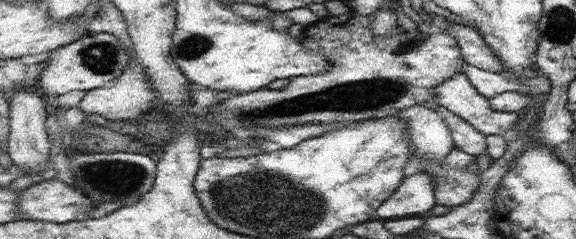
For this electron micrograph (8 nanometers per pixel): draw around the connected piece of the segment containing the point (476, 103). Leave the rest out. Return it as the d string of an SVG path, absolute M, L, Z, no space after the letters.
M463 71L457 72L457 74L445 80L444 83L435 87L434 99L436 104L444 106L447 110L457 114L457 116L461 116L465 122L469 122L471 126L475 127L475 130L478 130L485 136L489 134L509 136L512 134L514 126L520 117L519 111L499 112L491 108L489 99L486 99L482 94L477 92L477 89L471 84L469 77Z

